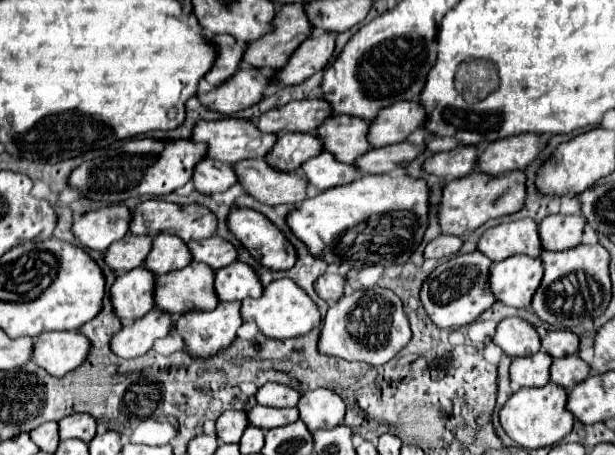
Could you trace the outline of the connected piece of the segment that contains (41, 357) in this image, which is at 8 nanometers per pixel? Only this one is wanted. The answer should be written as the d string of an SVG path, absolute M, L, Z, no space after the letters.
M52 331L34 341L34 361L56 377L80 367L88 353L90 341L80 331Z

